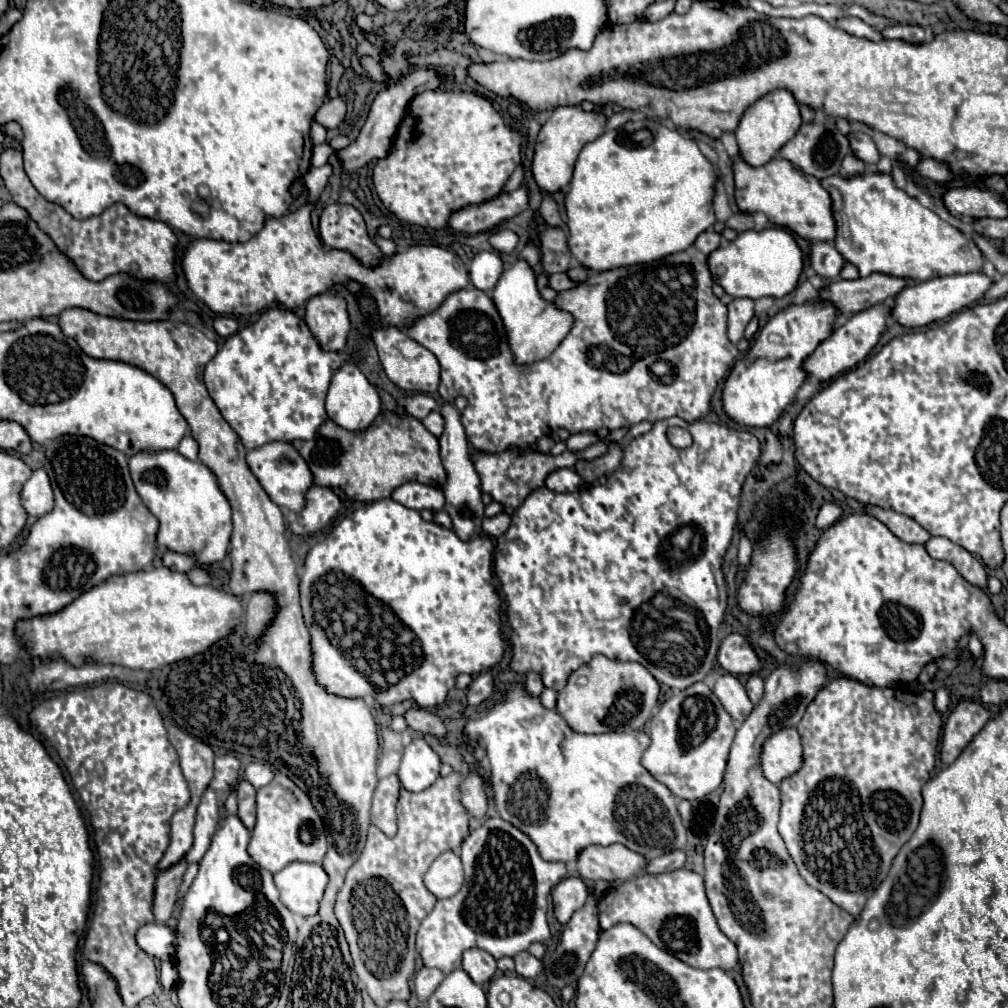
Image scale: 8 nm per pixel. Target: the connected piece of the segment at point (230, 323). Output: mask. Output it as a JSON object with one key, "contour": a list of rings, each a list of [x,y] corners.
{"contour":[[[220,316],[220,318],[216,318],[214,320],[214,328],[216,328],[216,332],[220,334],[220,336],[230,336],[232,332],[236,332],[238,330],[238,322],[234,320],[234,318],[226,318],[226,316]]]}

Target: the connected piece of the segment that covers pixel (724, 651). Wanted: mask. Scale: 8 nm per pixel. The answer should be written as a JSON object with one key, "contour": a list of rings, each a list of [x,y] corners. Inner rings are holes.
{"contour":[[[728,634],[718,650],[720,666],[730,674],[756,674],[764,668],[764,660],[754,652],[742,634]]]}

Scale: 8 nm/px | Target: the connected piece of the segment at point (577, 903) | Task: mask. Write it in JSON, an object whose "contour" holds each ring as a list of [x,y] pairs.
{"contour":[[[568,876],[564,878],[554,890],[552,890],[552,902],[554,902],[554,914],[558,918],[558,922],[566,924],[572,916],[572,912],[576,912],[578,908],[584,906],[584,900],[588,896],[586,884],[582,882],[582,878],[574,878]]]}

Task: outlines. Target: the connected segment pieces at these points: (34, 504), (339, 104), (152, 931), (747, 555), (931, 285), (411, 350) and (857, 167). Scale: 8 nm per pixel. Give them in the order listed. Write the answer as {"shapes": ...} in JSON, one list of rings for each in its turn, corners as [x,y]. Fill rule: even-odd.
{"shapes":[[[[34,470],[32,476],[28,478],[28,482],[22,488],[22,506],[28,512],[28,516],[40,518],[46,512],[52,510],[54,506],[54,496],[52,496],[52,488],[48,482],[46,472]]],[[[338,96],[338,98],[326,100],[326,102],[318,108],[314,120],[316,120],[318,124],[322,124],[326,130],[334,130],[334,128],[338,128],[338,124],[344,120],[344,116],[346,116],[346,104],[344,104],[344,100]]],[[[144,924],[136,932],[136,944],[158,960],[172,960],[176,954],[176,934],[166,924]]],[[[742,534],[740,546],[738,546],[738,562],[740,562],[740,566],[748,566],[748,564],[750,564],[750,558],[752,558],[752,544],[750,544],[750,540]]],[[[974,272],[974,274],[954,274],[954,276],[938,276],[920,284],[910,284],[906,286],[902,292],[896,294],[894,298],[894,308],[890,312],[890,316],[906,326],[906,328],[920,328],[920,326],[928,326],[932,322],[944,320],[946,316],[960,312],[964,308],[968,308],[970,304],[978,302],[984,292],[990,288],[992,280],[984,274],[984,272]]],[[[384,328],[384,330],[372,330],[372,338],[380,356],[380,362],[384,366],[386,376],[402,390],[406,392],[424,392],[424,394],[434,394],[440,386],[440,364],[436,356],[412,340],[406,332],[398,328]]],[[[848,154],[844,158],[844,164],[840,168],[840,176],[842,178],[852,178],[852,176],[860,176],[866,170],[866,164],[862,160],[856,160],[852,154]]]]}

